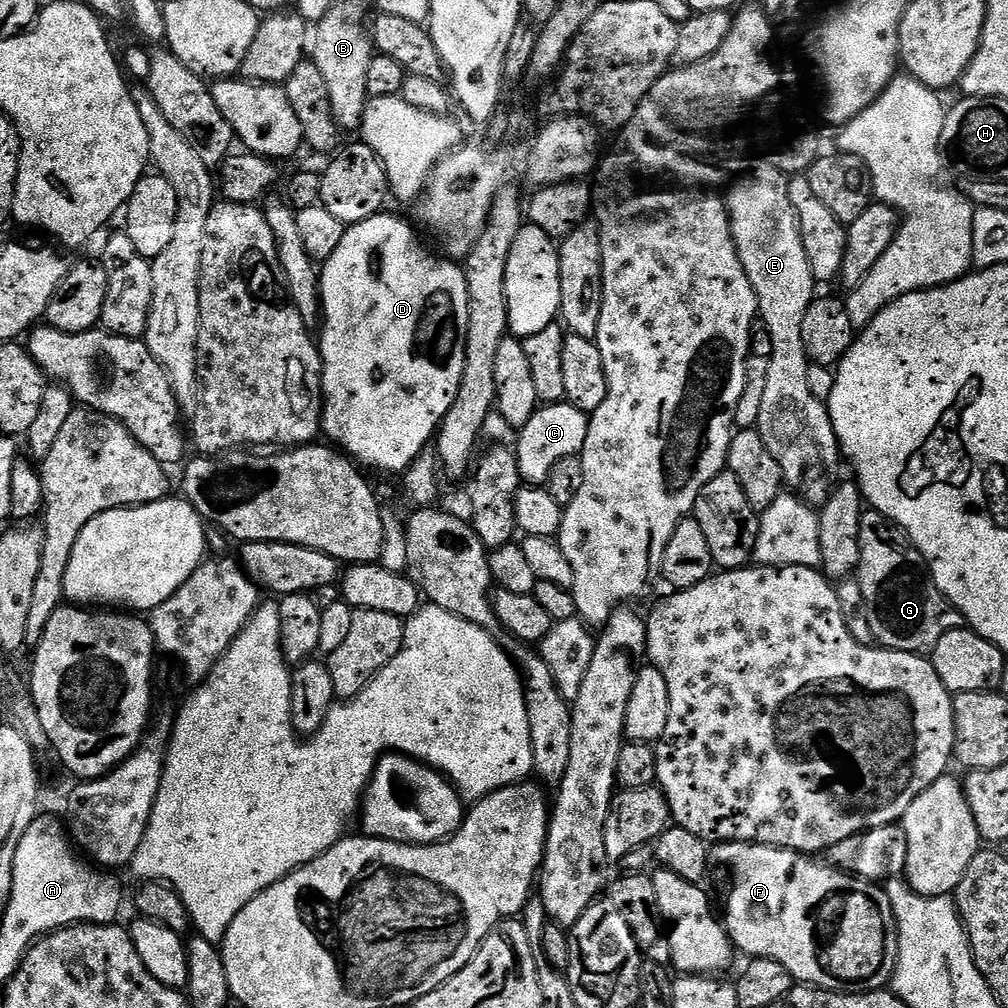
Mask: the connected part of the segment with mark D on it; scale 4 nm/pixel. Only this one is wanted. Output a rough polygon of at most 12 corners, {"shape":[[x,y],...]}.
{"shape":[[391,211],[320,274],[322,432],[403,474],[454,406],[468,287]]}

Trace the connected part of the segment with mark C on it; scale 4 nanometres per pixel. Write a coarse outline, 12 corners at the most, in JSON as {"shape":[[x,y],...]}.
{"shape":[[537,407],[514,440],[521,481],[547,485],[584,450],[589,413]]}

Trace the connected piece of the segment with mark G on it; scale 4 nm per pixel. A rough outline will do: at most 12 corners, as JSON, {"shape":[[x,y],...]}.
{"shape":[[865,510],[858,579],[877,645],[961,627],[907,532]]}

